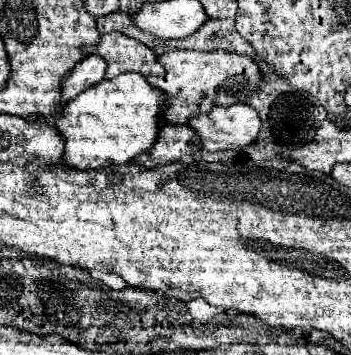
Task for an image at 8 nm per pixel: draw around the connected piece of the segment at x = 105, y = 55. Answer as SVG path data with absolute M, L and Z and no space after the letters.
M119 32L103 34L97 48L87 46L85 52L99 54L109 64L107 78L115 78L123 72L141 72L143 76L165 74L151 48Z

